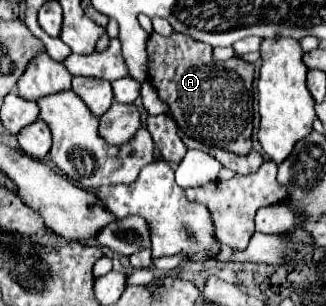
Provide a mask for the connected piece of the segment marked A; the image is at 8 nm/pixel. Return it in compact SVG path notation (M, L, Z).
M177 32L169 38L153 34L147 42L147 54L149 74L153 80L159 80L153 88L169 106L167 114L173 116L185 136L239 156L251 152L253 64L241 58L213 62L211 46Z

